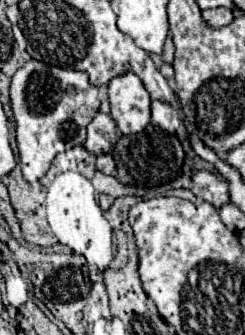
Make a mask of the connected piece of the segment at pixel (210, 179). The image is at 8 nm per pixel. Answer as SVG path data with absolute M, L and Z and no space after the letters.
M197 171L193 175L193 187L191 187L193 195L211 203L213 207L221 207L225 203L229 203L229 187L227 181L219 179L217 175L209 173L209 171Z

